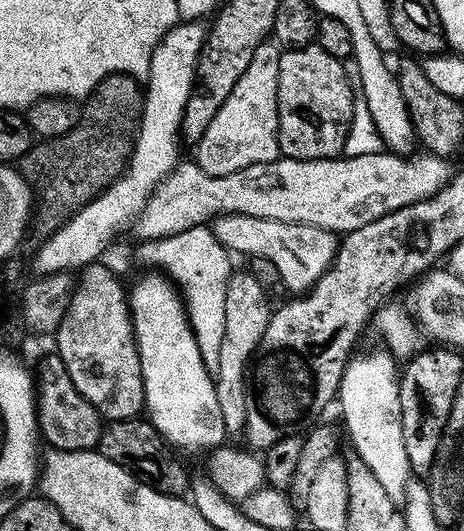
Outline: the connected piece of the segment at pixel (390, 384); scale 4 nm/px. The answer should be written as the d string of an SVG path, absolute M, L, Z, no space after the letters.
M380 351L349 358L340 382L338 404L344 414L348 439L357 457L364 462L361 464L375 474L378 481L392 485L405 478L406 441L402 437L398 365L391 354Z

